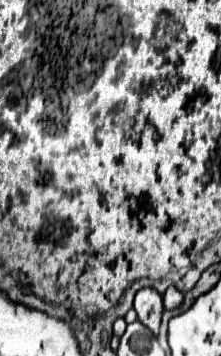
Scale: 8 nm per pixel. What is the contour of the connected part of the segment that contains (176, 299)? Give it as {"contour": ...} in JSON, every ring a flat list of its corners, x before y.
{"contour":[[168,288,166,290,166,294,164,294,164,306,166,306,166,310,174,310,174,308,178,308,180,304,182,304,182,300,184,300,184,296,182,296,182,292,178,290,178,288]]}

